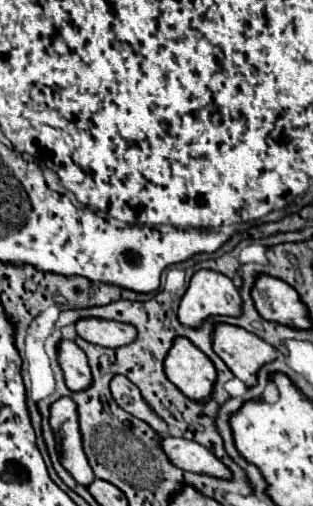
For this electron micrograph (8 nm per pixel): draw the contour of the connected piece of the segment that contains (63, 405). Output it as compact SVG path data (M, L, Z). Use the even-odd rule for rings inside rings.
M60 398L50 406L50 426L60 438L60 460L78 484L90 486L96 476L88 464L82 448L82 434L78 422L78 408L72 398Z

